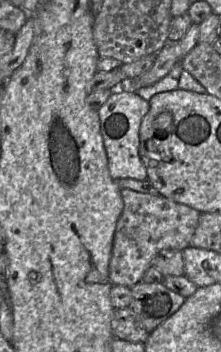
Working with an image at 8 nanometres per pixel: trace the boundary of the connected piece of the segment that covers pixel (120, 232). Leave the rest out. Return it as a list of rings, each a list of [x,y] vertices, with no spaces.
[[[121,188],[121,197],[124,206],[114,233],[109,278],[113,285],[131,288],[141,282],[145,271],[152,265],[153,259],[160,251],[168,249],[182,251],[190,246],[200,212],[162,195],[140,193],[128,188]]]

